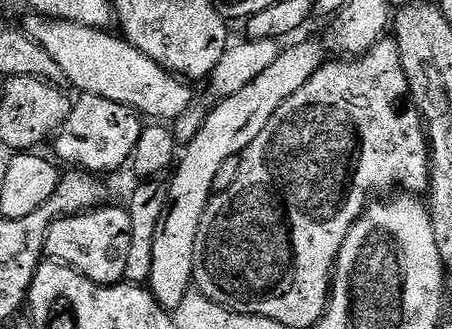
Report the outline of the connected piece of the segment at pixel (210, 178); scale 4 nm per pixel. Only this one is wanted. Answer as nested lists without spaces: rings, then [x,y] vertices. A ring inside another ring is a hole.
[[[315,40],[295,44],[292,48],[284,47],[273,66],[253,78],[245,90],[237,90],[237,94],[218,101],[214,105],[216,108],[212,107],[208,111],[201,130],[197,130],[194,138],[182,149],[169,176],[165,214],[161,214],[161,222],[157,222],[157,235],[153,237],[153,274],[149,291],[155,295],[162,308],[174,310],[181,306],[181,298],[192,291],[195,279],[193,250],[197,246],[197,230],[211,201],[213,182],[221,170],[221,162],[242,156],[253,138],[257,138],[257,134],[269,126],[269,118],[273,118],[281,105],[293,98],[293,94],[297,94],[297,90],[301,90],[309,78],[313,78],[323,63],[323,48]]]

